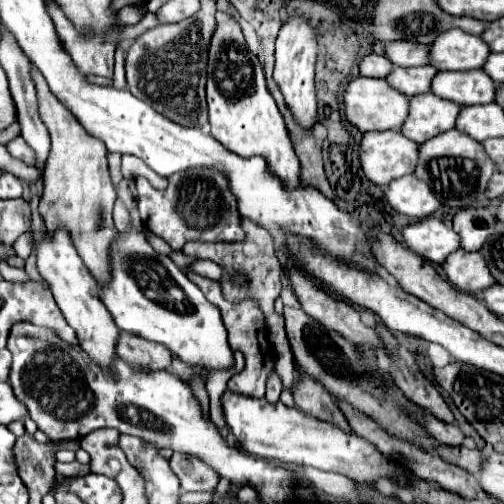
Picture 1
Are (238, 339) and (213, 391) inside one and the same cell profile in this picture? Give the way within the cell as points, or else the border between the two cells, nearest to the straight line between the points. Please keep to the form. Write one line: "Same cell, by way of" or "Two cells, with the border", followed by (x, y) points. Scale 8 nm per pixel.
Two cells, with the border (227, 389), (227, 385), (230, 381), (230, 378), (232, 378), (234, 374), (239, 374), (244, 369), (245, 366), (244, 355), (240, 351), (233, 351)

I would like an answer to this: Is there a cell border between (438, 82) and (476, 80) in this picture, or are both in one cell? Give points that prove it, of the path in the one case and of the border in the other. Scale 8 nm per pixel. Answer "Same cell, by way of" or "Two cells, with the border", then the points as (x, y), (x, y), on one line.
Same cell, by way of (476, 76)

